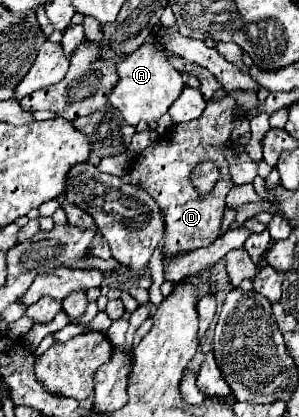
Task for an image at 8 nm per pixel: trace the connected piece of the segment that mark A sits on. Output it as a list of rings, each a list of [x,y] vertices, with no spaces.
[[[146,41],[142,47],[138,47],[138,51],[134,51],[126,59],[122,59],[122,63],[116,65],[118,83],[110,95],[110,103],[120,109],[126,123],[138,125],[140,121],[158,121],[168,111],[168,107],[180,97],[184,89],[184,79],[182,73],[168,63],[168,57],[170,55],[158,49],[152,41]]]

